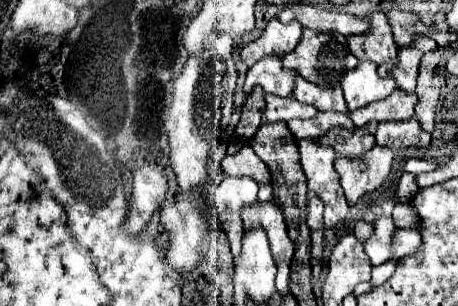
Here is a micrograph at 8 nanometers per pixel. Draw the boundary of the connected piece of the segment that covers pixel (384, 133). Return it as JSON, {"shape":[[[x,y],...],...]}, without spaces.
{"shape":[[[407,118],[405,122],[381,122],[375,140],[379,146],[401,150],[407,146],[427,146],[431,142],[431,134],[423,132],[417,118]]]}

